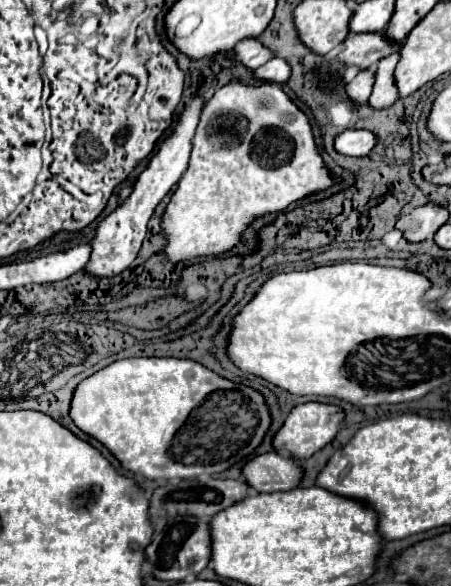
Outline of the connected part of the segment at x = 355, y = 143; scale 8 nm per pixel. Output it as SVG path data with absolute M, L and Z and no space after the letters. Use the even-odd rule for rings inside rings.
M347 129L335 137L335 151L349 157L365 157L375 147L375 137L365 129Z

